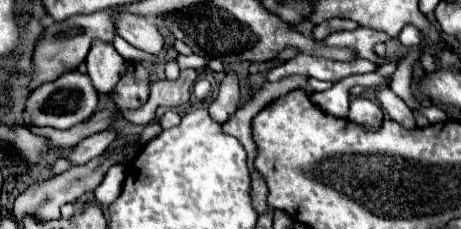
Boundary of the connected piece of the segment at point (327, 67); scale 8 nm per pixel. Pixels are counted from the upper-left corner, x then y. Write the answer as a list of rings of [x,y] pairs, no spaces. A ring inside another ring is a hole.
[[[297,55],[291,61],[267,71],[265,79],[279,81],[287,75],[307,75],[307,77],[315,77],[315,79],[323,79],[323,81],[341,81],[343,77],[357,75],[357,73],[373,73],[375,69],[377,67],[365,59],[341,63],[341,61],[329,61],[329,59],[321,59],[321,57]]]

